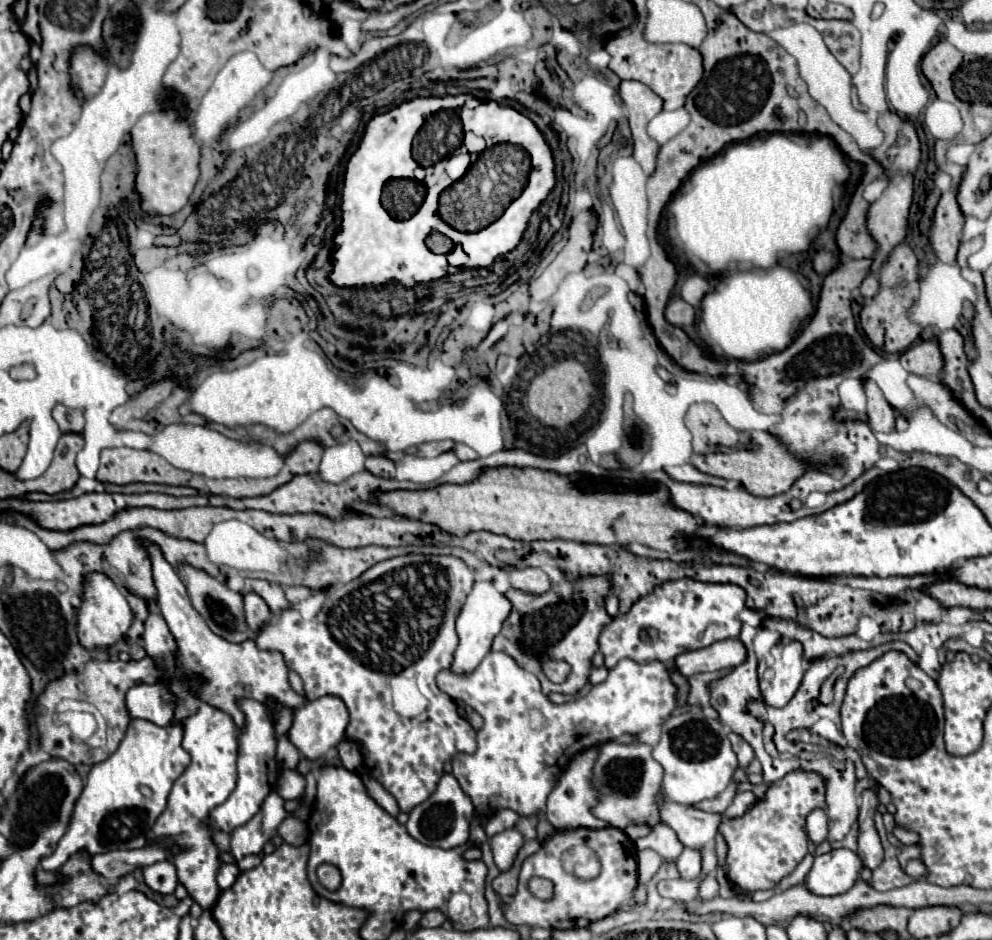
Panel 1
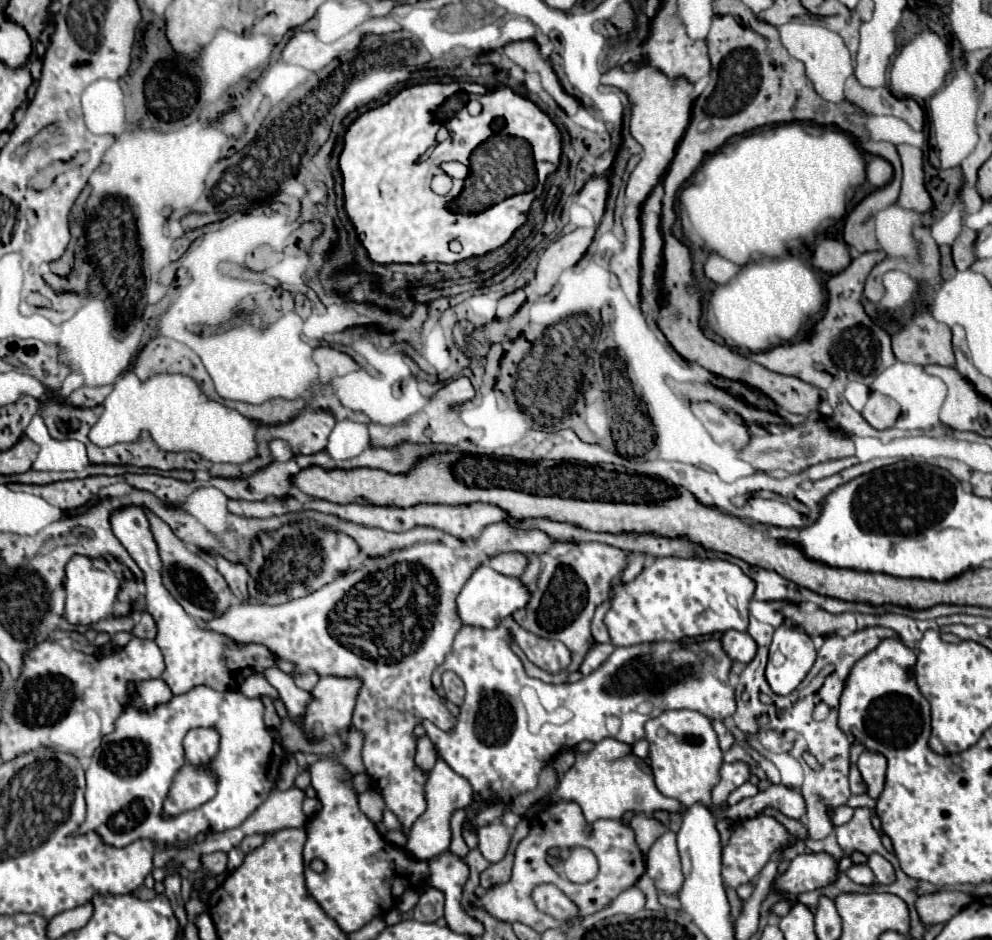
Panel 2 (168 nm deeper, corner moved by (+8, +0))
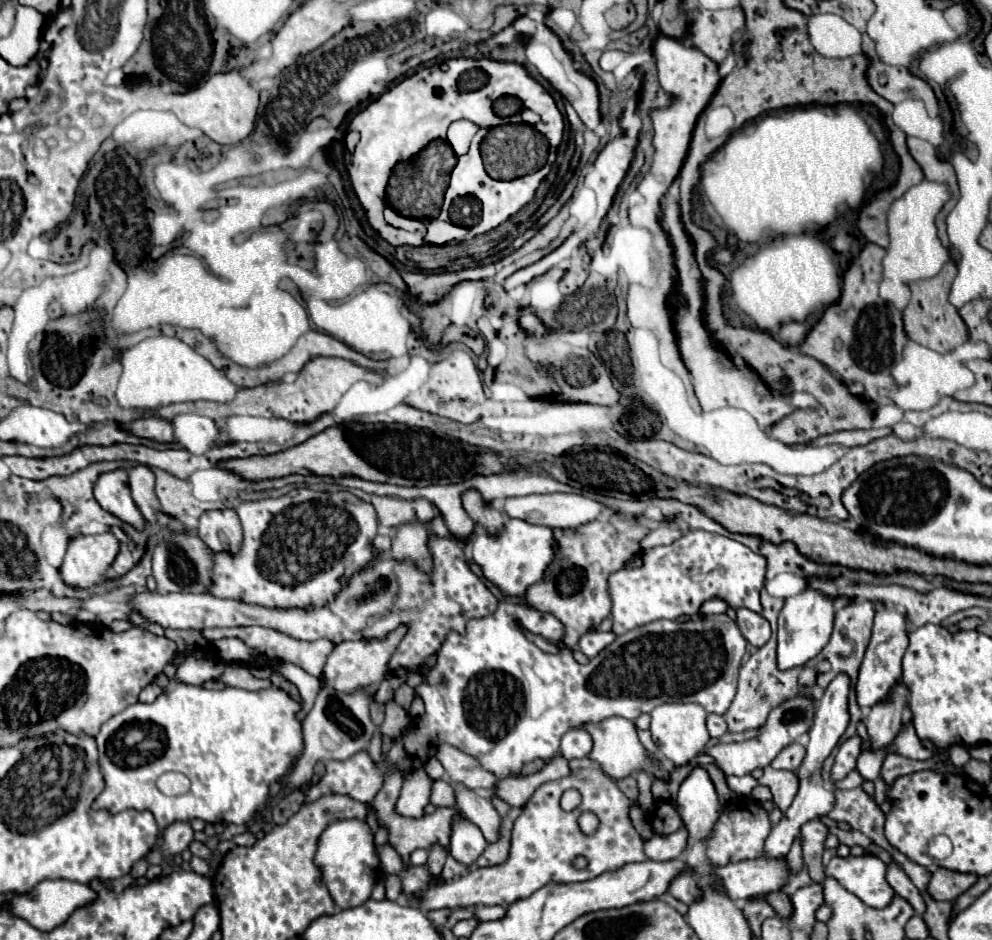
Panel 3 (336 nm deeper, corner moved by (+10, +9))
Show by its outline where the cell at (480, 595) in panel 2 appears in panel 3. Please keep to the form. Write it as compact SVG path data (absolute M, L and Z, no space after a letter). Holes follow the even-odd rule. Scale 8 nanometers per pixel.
M508 519L500 537L482 533L472 547L472 561L480 567L482 577L500 589L502 595L520 597L532 583L542 579L544 567L548 567L554 555L554 537L552 529L548 527L536 527L520 519Z

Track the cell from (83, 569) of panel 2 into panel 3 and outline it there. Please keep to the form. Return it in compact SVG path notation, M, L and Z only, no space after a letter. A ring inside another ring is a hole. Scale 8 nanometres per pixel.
M114 533L78 535L68 543L64 565L60 567L62 579L68 587L90 589L104 581L106 571L120 551Z

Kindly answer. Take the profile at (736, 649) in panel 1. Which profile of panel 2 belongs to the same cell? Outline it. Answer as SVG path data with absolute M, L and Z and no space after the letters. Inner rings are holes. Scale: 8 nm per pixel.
M728 630L722 636L722 644L726 654L732 660L738 660L744 664L748 664L756 656L756 650L758 650L758 644L754 642L754 638L748 632L738 632L738 630Z

